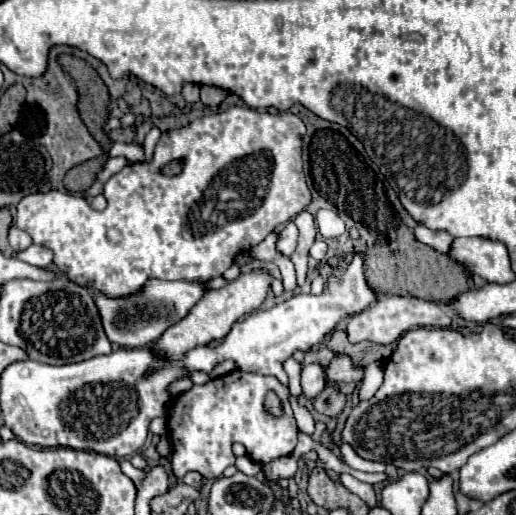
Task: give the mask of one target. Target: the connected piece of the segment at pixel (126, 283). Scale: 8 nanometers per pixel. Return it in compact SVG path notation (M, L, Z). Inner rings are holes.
M232 106L230 110L226 110L222 114L204 116L204 118L198 118L198 120L190 122L184 128L162 132L162 136L160 136L160 140L158 140L158 144L154 148L152 160L128 164L104 184L104 196L108 200L106 210L95 211L85 197L74 196L74 194L68 194L65 191L50 190L48 192L38 192L38 194L30 194L30 196L26 196L26 198L22 198L18 202L16 226L20 230L28 232L32 236L34 244L42 244L42 246L52 248L54 264L56 264L56 268L60 272L64 272L64 268L66 268L68 280L72 280L72 282L76 282L80 286L86 286L86 288L94 286L106 296L128 296L128 294L136 292L138 288L142 288L142 284L150 276L160 278L160 280L210 280L214 276L222 276L230 268L230 264L238 256L238 252L246 252L252 246L260 244L266 238L268 232L272 232L276 226L292 220L310 202L310 190L308 190L308 186L304 182L304 172L302 172L302 136L304 134L306 134L304 122L298 116L294 116L292 112L268 114L268 112L256 112L256 110L244 108L244 106ZM170 162L180 162L180 166L182 166L180 174L168 176L168 174L162 172L162 168L166 164L170 164Z

